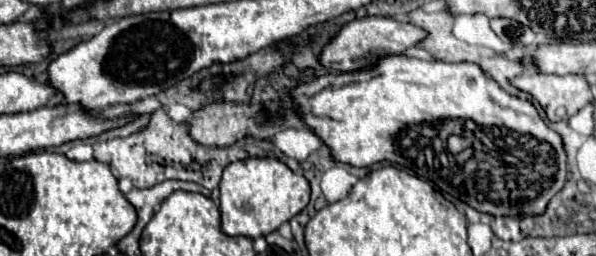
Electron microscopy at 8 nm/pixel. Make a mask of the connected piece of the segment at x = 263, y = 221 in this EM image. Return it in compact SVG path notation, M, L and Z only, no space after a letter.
M249 158L231 162L221 178L221 230L227 236L259 238L275 232L309 204L309 182L275 158Z

